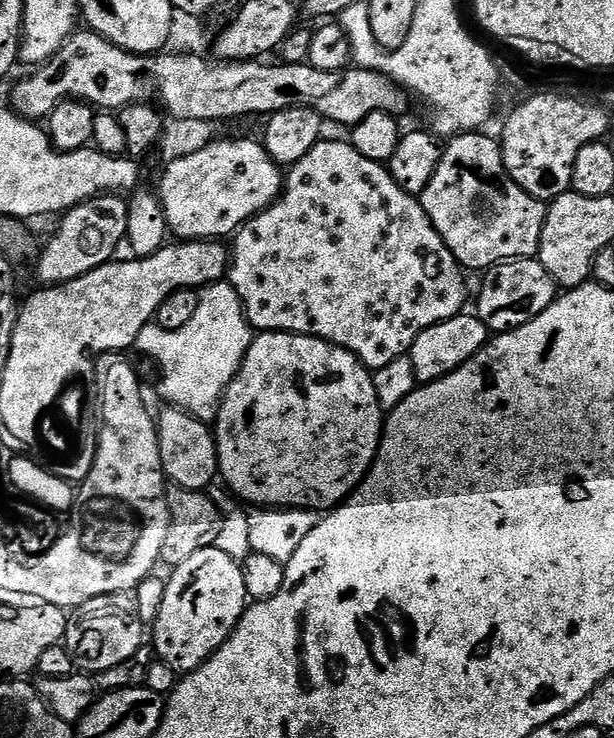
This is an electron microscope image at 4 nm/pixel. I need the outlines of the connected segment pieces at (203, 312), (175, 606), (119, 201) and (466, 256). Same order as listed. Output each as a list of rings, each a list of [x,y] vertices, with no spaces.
[[[231,283],[210,284],[198,295],[198,310],[182,330],[166,330],[153,322],[143,328],[135,342],[148,356],[153,356],[164,371],[160,396],[165,405],[183,408],[205,422],[215,421],[220,399],[236,374],[254,339],[254,329]]]
[[[220,546],[203,548],[198,554],[190,554],[186,562],[175,565],[171,569],[172,577],[167,577],[162,594],[162,610],[158,610],[158,618],[150,628],[150,644],[156,647],[155,655],[166,666],[170,666],[178,674],[187,674],[198,670],[209,658],[230,638],[230,634],[238,626],[244,609],[250,603],[246,590],[246,581],[242,578],[242,564]]]
[[[104,193],[94,199],[68,209],[59,217],[60,229],[52,236],[52,241],[43,245],[38,257],[40,264],[40,284],[55,286],[65,284],[74,278],[82,278],[102,264],[109,263],[119,244],[128,233],[129,214],[127,201],[118,194]]]
[[[479,131],[465,132],[447,141],[440,154],[438,170],[434,170],[434,178],[430,178],[430,186],[426,186],[422,194],[422,203],[430,222],[464,270],[487,270],[504,260],[517,260],[523,256],[539,257],[542,230],[548,217],[548,204],[526,194],[526,190],[522,190],[522,186],[510,178],[499,139],[492,137],[491,140],[488,136],[480,135],[484,134]]]

